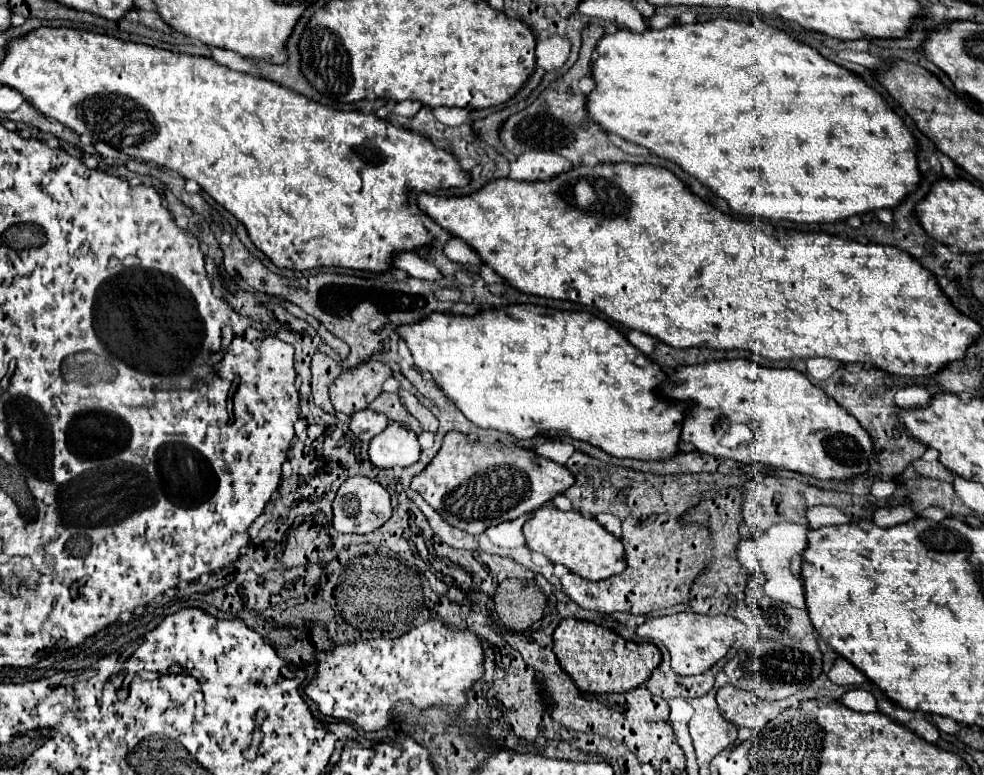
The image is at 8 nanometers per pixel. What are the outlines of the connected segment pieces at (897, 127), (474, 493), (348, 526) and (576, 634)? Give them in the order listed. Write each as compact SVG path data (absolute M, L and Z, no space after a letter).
M714 19L692 25L670 25L660 31L646 29L642 33L618 29L616 33L608 33L598 41L596 55L598 57L592 63L594 89L586 95L586 111L590 119L598 123L604 131L616 133L624 141L646 147L652 153L678 163L686 173L696 177L702 185L710 187L730 205L730 209L738 213L759 215L768 219L790 219L798 223L834 223L838 219L870 213L882 207L894 209L920 183L916 163L916 139L912 137L904 121L890 109L890 105L854 73L834 65L832 61L826 61L812 47L790 39L784 31L778 31L761 20L743 23Z
M450 431L444 437L442 449L434 457L432 465L424 469L418 477L412 479L412 489L418 491L432 507L438 509L438 513L454 527L476 535L488 529L490 525L498 525L502 521L512 521L518 519L520 515L532 513L552 501L558 493L564 493L568 487L574 485L572 473L564 465L556 465L554 461L538 457L530 449L522 447L506 447L506 445L482 445L482 443L472 443L466 435L458 431Z
M350 477L342 483L342 487L336 493L336 499L332 503L334 509L334 523L332 527L338 533L356 533L356 535L366 535L382 527L390 517L392 517L392 505L390 505L390 495L388 491L378 483L368 477Z
M564 619L554 631L554 653L574 685L586 693L628 693L642 687L660 665L660 651L652 643L632 643L610 629L588 621Z

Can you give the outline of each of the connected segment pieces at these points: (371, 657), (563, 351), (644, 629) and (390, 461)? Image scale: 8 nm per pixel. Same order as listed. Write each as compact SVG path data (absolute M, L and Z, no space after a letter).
M428 621L398 639L370 639L336 647L328 653L316 653L316 679L304 687L306 695L318 705L320 713L348 723L356 723L364 731L384 729L395 719L392 707L396 701L412 701L416 709L444 705L446 711L458 711L466 701L466 689L482 675L482 645L470 631L448 631L438 621Z
M506 305L500 309L486 309L478 311L474 315L456 315L456 313L428 313L424 319L414 321L410 325L400 325L396 329L400 339L408 345L410 355L414 359L414 367L420 373L430 373L434 383L442 389L448 401L452 401L468 421L472 421L480 429L498 429L502 433L510 433L518 439L532 439L536 435L544 437L572 437L586 441L590 445L600 447L602 451L614 455L614 457L630 457L630 459L646 459L654 461L660 457L672 457L672 453L678 451L678 441L680 441L680 429L684 421L684 405L670 403L664 399L656 397L658 385L664 381L664 371L652 363L646 355L642 355L636 347L632 347L626 337L612 327L610 323L586 313L586 311L558 311L542 305Z
M684 611L668 617L648 619L636 629L636 635L644 641L664 643L672 655L672 669L678 675L700 675L728 653L738 629L740 621L730 615L698 615L692 611Z
M390 423L370 441L370 461L380 469L404 469L420 459L420 443L416 435L400 425Z

